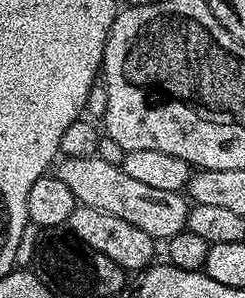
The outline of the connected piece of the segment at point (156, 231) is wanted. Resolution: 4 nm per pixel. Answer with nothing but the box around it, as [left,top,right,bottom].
[58,156,190,240]

